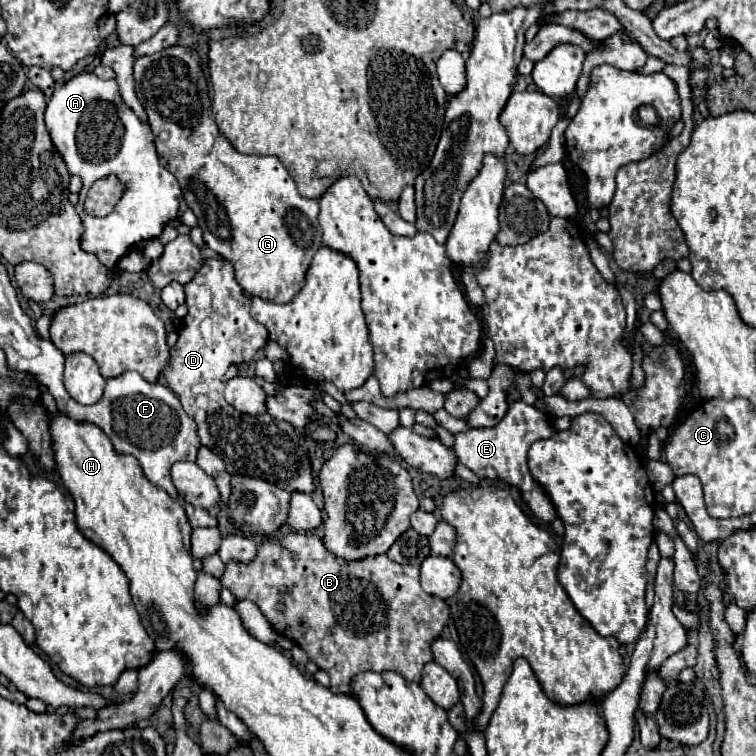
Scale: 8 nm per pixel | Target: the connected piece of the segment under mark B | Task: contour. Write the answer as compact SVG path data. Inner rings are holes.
M287 533L281 539L265 539L253 561L229 561L225 565L221 585L237 599L253 601L277 633L293 639L319 669L327 671L333 693L349 693L351 679L363 671L397 671L407 681L419 683L425 663L433 661L431 643L441 637L449 621L447 603L421 589L419 567L397 565L387 555L341 561L341 557L333 557L325 549L325 543L311 533Z

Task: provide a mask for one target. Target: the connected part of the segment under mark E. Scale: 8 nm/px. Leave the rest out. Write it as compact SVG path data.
M522 400L515 401L509 405L507 415L491 429L469 429L465 433L455 433L453 451L457 459L469 467L477 477L481 479L503 479L511 485L517 485L523 493L523 499L527 501L529 509L541 519L551 523L557 515L549 501L549 497L543 493L543 489L533 483L531 473L527 469L527 451L533 441L547 439L555 433L553 419L547 417L543 411L535 409L533 405L523 403Z

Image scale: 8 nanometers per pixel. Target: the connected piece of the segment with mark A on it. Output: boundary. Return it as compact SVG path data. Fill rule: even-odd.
M81 73L75 75L71 81L59 85L55 89L55 93L51 95L47 109L45 109L45 123L47 129L51 133L53 145L57 147L57 151L63 155L67 169L71 175L79 175L83 181L83 189L79 193L79 203L75 205L81 221L83 221L83 235L81 235L81 247L87 253L95 253L99 257L99 261L113 269L117 265L117 261L129 253L133 247L137 247L141 241L149 241L149 239L157 239L163 229L177 219L179 215L179 203L183 199L181 187L177 183L177 179L159 163L159 157L155 153L155 143L153 143L153 133L151 127L141 121L121 99L119 95L119 85L115 79L99 79L95 73ZM107 175L115 175L121 183L126 186L126 190L114 208L114 210L106 217L87 217L85 213L85 197L87 191L91 189L91 185Z

